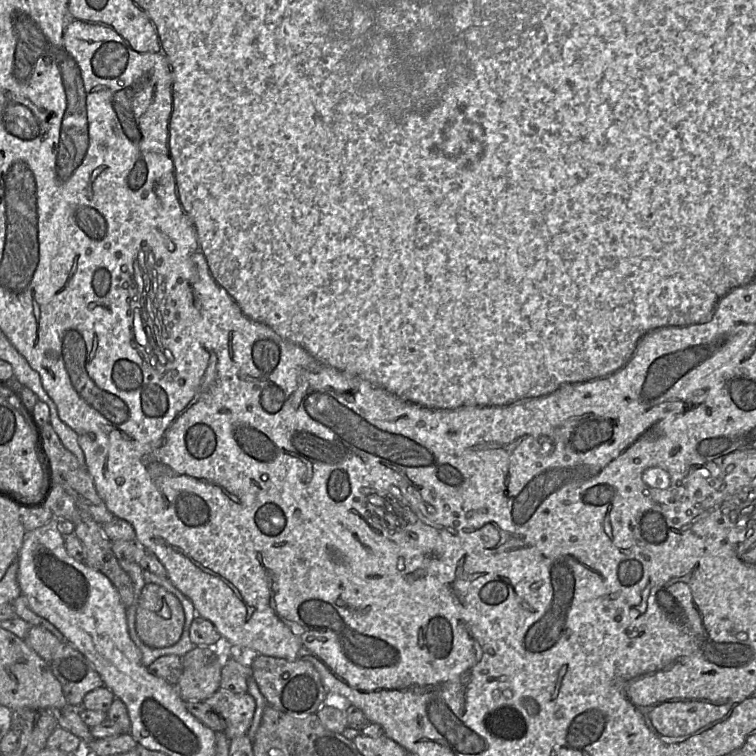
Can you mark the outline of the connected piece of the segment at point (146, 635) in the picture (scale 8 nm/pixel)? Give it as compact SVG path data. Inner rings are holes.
M146 583L136 604L136 632L151 648L166 648L181 638L185 622L180 601L165 588Z

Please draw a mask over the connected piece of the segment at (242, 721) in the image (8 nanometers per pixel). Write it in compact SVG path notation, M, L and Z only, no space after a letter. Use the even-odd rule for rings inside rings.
M219 689L204 700L204 703L224 719L226 727L223 732L229 740L247 734L256 709L255 700L247 692L234 694L229 691Z

